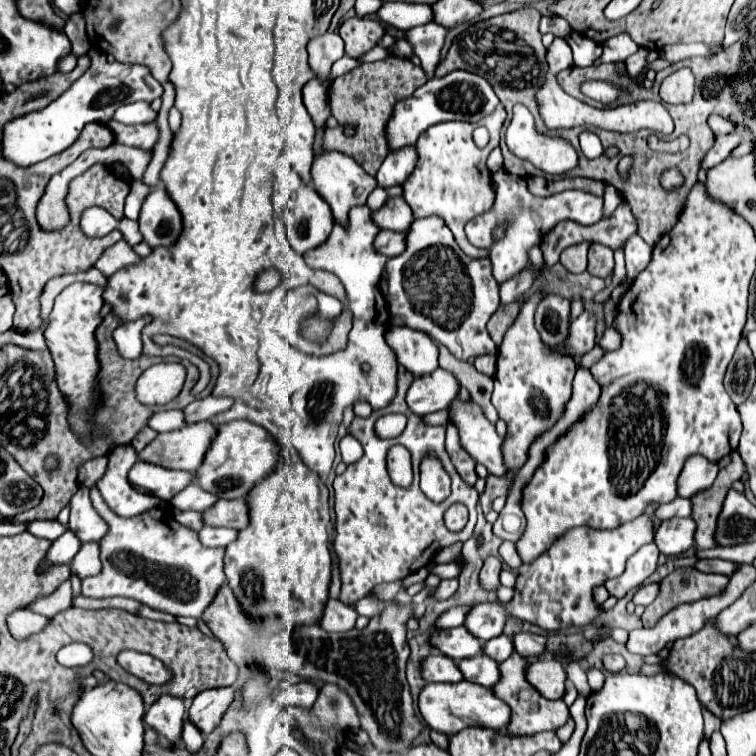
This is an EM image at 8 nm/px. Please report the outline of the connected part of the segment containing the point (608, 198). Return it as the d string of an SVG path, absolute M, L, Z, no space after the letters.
M606 184L606 194L604 194L604 218L612 216L614 208L620 206L620 202L622 202L622 196L618 194L618 190L616 190L614 186L608 186L608 184Z

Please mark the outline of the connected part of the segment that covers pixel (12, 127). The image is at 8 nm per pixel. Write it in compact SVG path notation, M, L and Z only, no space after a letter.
M90 48L88 56L92 58L92 66L80 76L60 98L50 102L44 110L28 113L7 122L4 126L4 158L12 160L18 166L32 166L40 160L46 160L66 148L70 148L82 128L90 122L108 124L114 118L114 112L138 100L152 102L162 98L162 84L150 74L144 66L106 62L106 54L100 48Z

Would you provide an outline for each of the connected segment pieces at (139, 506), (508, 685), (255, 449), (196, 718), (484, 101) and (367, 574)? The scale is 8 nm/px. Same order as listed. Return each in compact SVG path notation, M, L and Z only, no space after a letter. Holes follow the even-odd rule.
M106 472L102 480L96 482L96 488L100 490L102 498L108 502L108 506L120 514L120 516L136 516L150 508L162 506L156 496L148 496L146 492L138 492L130 488L126 474L112 474Z
M512 654L508 660L504 660L500 664L502 678L492 688L496 692L496 696L502 698L504 702L508 702L508 706L512 708L512 720L506 728L506 732L512 734L512 736L536 734L536 732L544 732L544 730L556 730L558 726L566 724L566 720L570 718L568 706L562 700L548 700L548 698L540 696L540 692L536 692L536 688L532 688L532 684L528 684L528 680L524 678L526 668L528 668L528 660L520 654Z
M234 420L218 426L216 440L208 450L204 464L196 470L196 482L206 492L220 498L246 498L260 480L264 480L280 466L280 460L280 444L262 426L248 420Z
M234 686L228 688L212 688L208 692L200 692L192 700L192 706L188 708L188 720L206 736L210 734L222 720L226 708L230 706L234 698Z
M454 70L454 72L446 74L444 78L428 80L410 98L400 100L394 106L392 120L386 126L390 150L398 150L406 144L414 144L426 128L440 124L440 122L448 122L448 120L478 122L480 118L492 114L498 104L500 104L500 100L494 94L492 86L488 84L488 80L482 80L482 76L478 76L478 74L472 74L466 70Z
M398 366L398 396L394 398L394 404L384 408L384 410L374 410L368 418L354 416L350 424L350 434L360 440L364 446L364 456L350 464L342 476L336 476L334 480L334 492L336 492L336 540L334 540L334 550L340 560L340 602L352 606L356 600L368 596L378 584L382 582L394 582L402 580L408 574L424 568L438 550L442 550L448 544L454 542L464 542L472 536L474 524L476 524L476 506L480 500L480 494L474 486L464 484L460 480L460 474L456 468L452 468L452 462L448 458L448 452L444 448L444 426L430 426L424 422L422 416L416 416L414 412L408 412L408 404L404 400L408 392L408 384L412 384L414 376ZM390 412L400 412L408 418L406 430L392 440L382 440L378 438L374 424L380 416L390 414ZM402 444L410 454L412 454L412 466L414 466L414 482L410 488L398 488L392 484L388 470L386 470L386 454L392 446ZM426 450L432 450L444 464L446 472L452 478L452 496L448 496L440 504L432 504L418 486L418 464ZM454 502L464 502L470 510L470 520L464 530L460 532L450 532L442 516L448 510L450 504Z

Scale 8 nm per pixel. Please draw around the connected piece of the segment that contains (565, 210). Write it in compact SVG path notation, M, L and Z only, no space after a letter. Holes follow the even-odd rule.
M504 168L498 170L494 176L496 182L496 204L492 212L486 212L466 224L466 236L468 240L478 246L490 250L490 262L492 262L492 276L496 278L498 284L504 280L516 276L516 272L522 272L524 268L530 266L528 252L532 246L540 246L540 240L544 240L544 234L548 234L556 224L564 220L572 220L578 224L596 224L602 218L602 200L596 196L586 196L582 190L564 190L554 196L534 196L528 190L526 178L514 176L506 172ZM500 210L504 210L500 214ZM502 220L510 220L510 226L506 230L506 236L498 242L492 242L492 228L498 226Z

